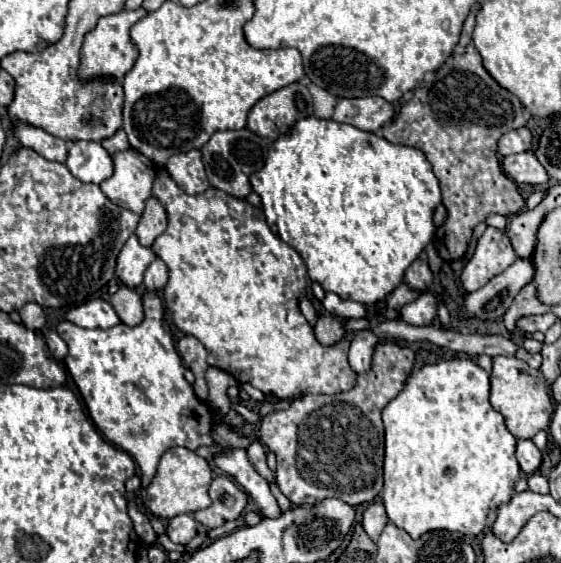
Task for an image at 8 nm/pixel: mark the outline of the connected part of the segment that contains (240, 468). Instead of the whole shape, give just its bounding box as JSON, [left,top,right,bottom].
[215,450,283,518]

